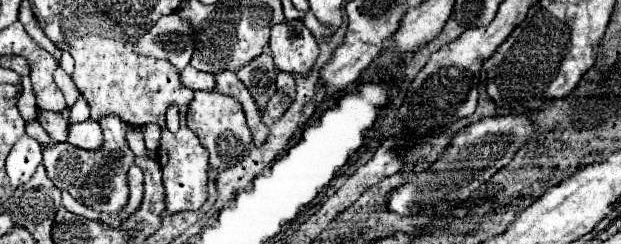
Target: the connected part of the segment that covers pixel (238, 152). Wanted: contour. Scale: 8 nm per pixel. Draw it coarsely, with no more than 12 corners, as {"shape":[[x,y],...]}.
{"shape":[[196,91],[188,127],[212,169],[240,163],[252,135],[240,103]]}

